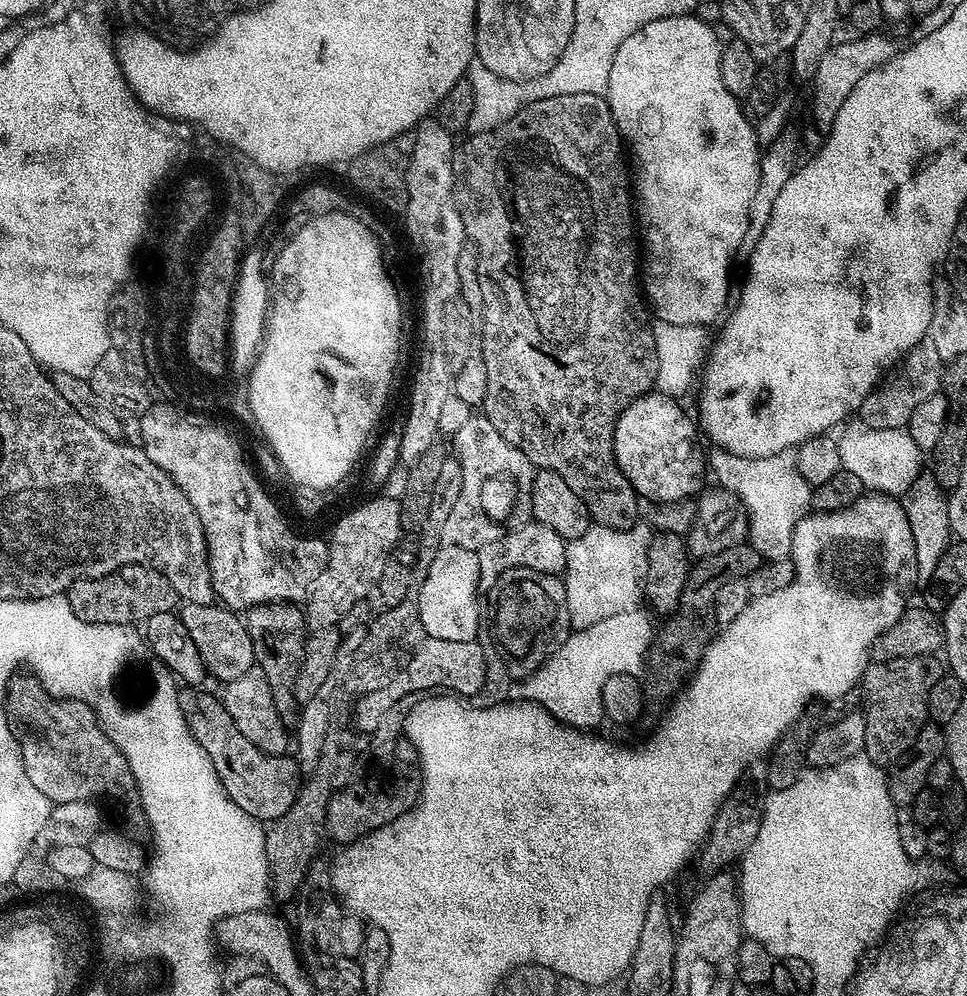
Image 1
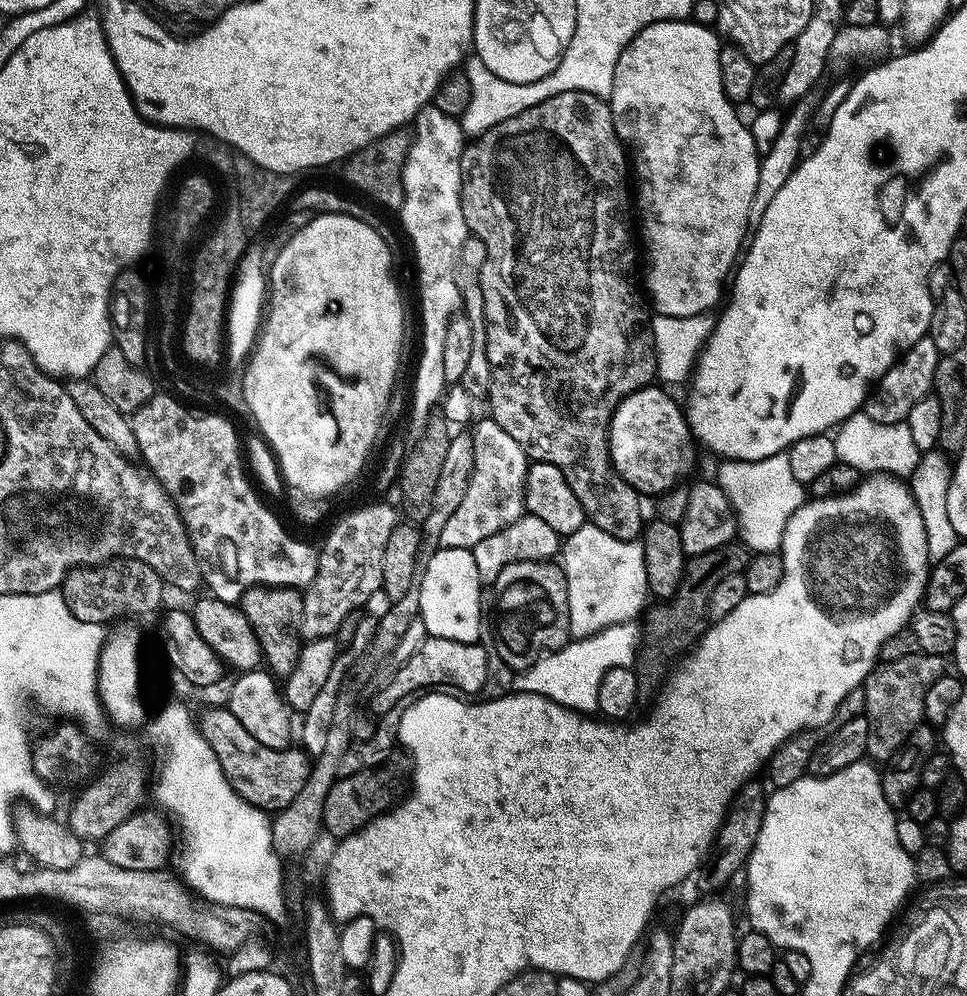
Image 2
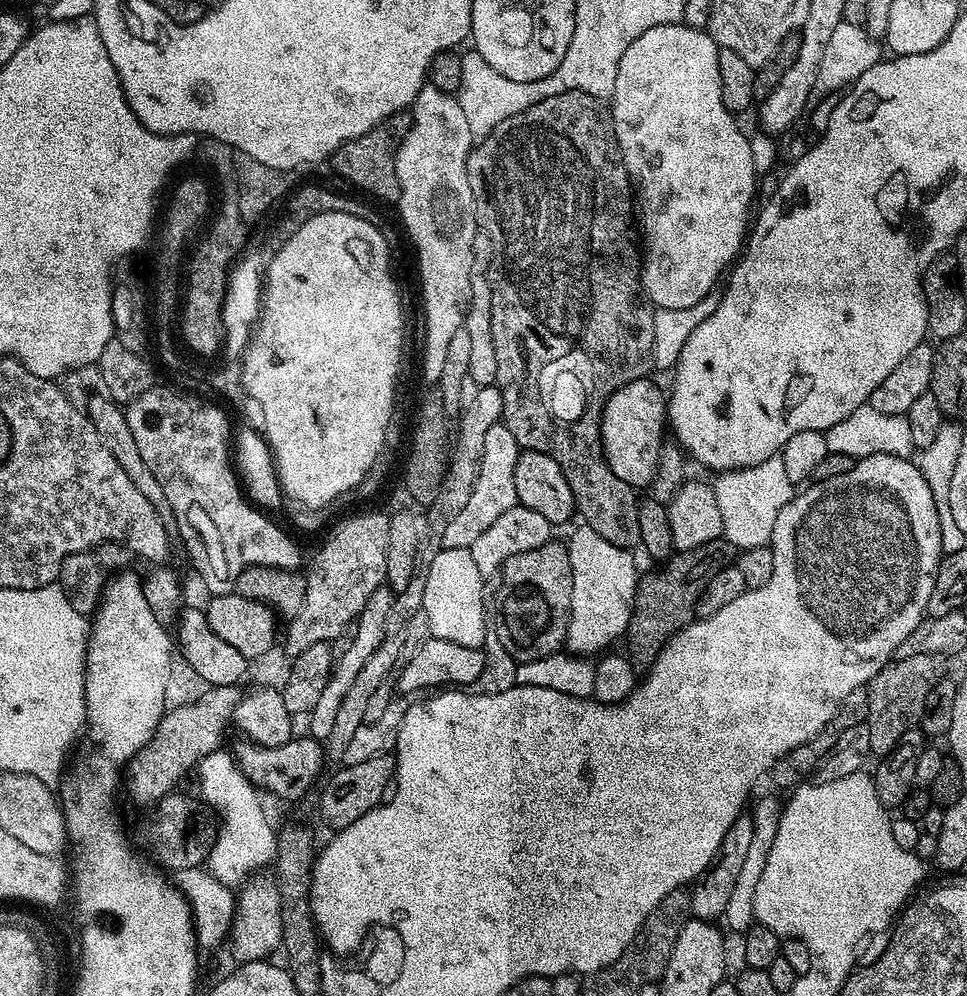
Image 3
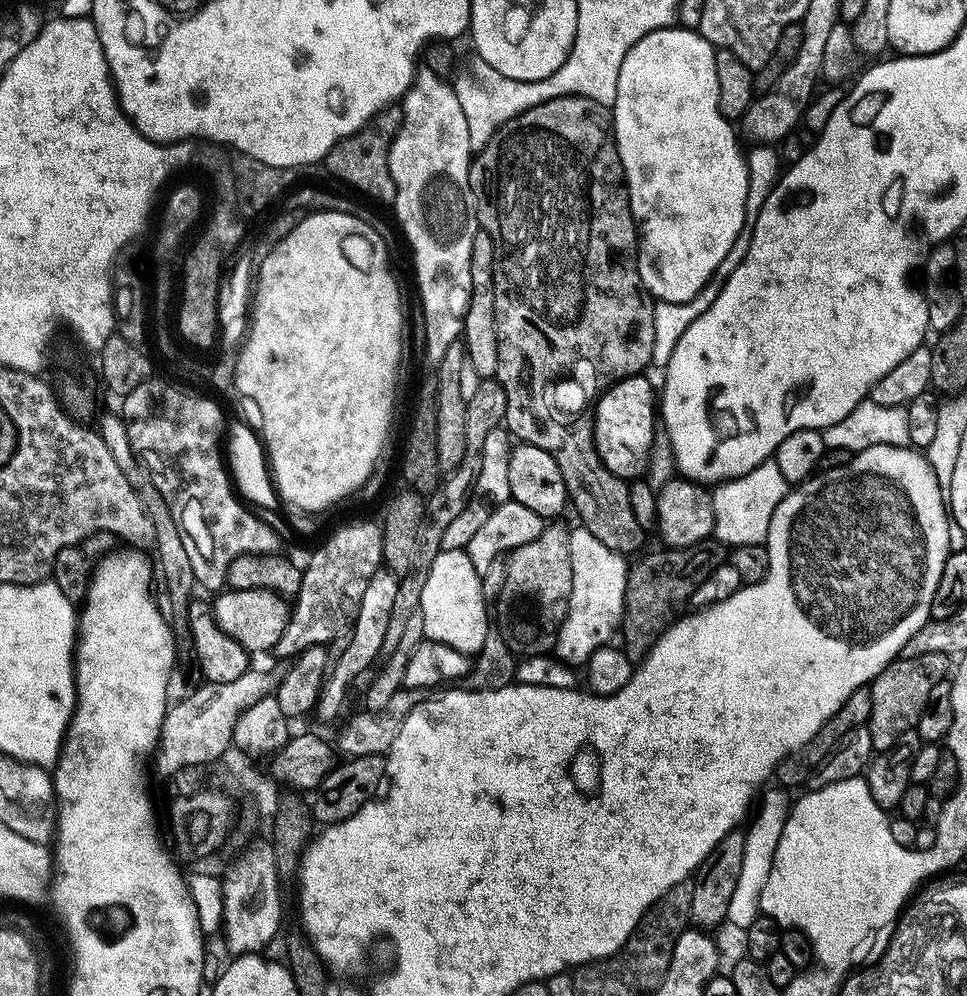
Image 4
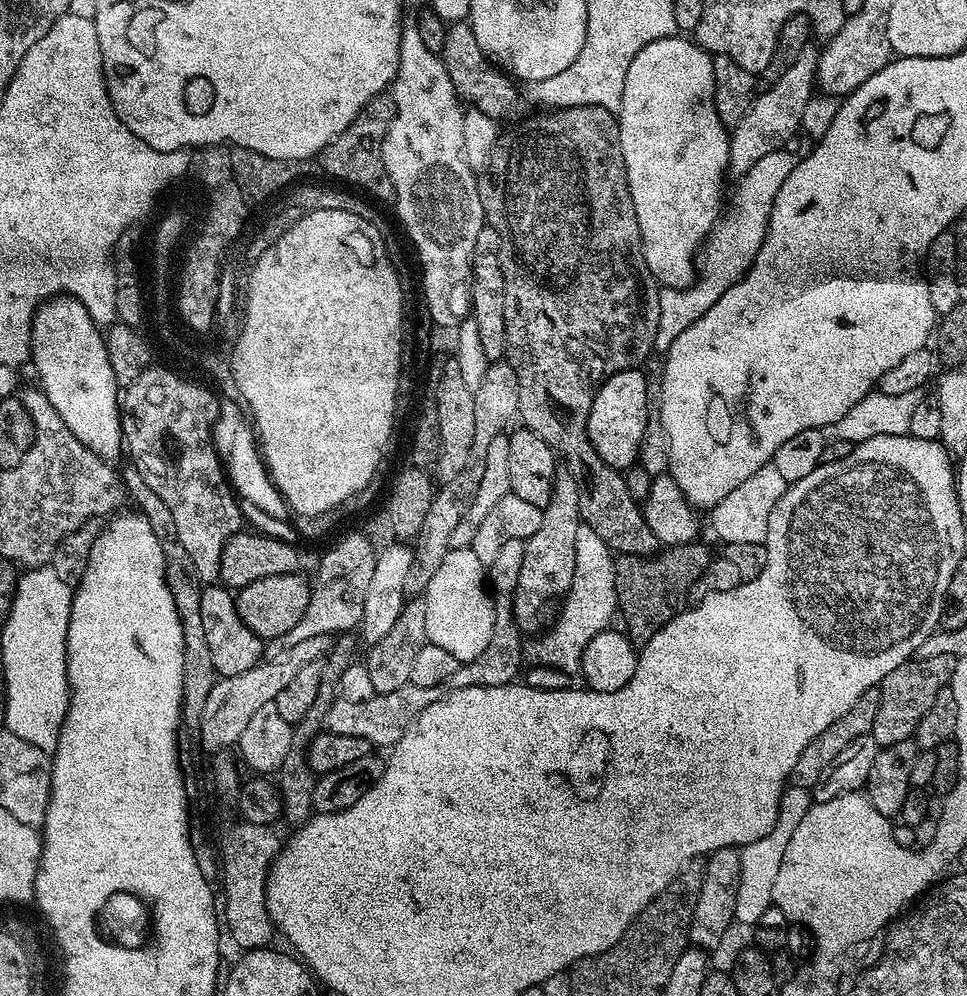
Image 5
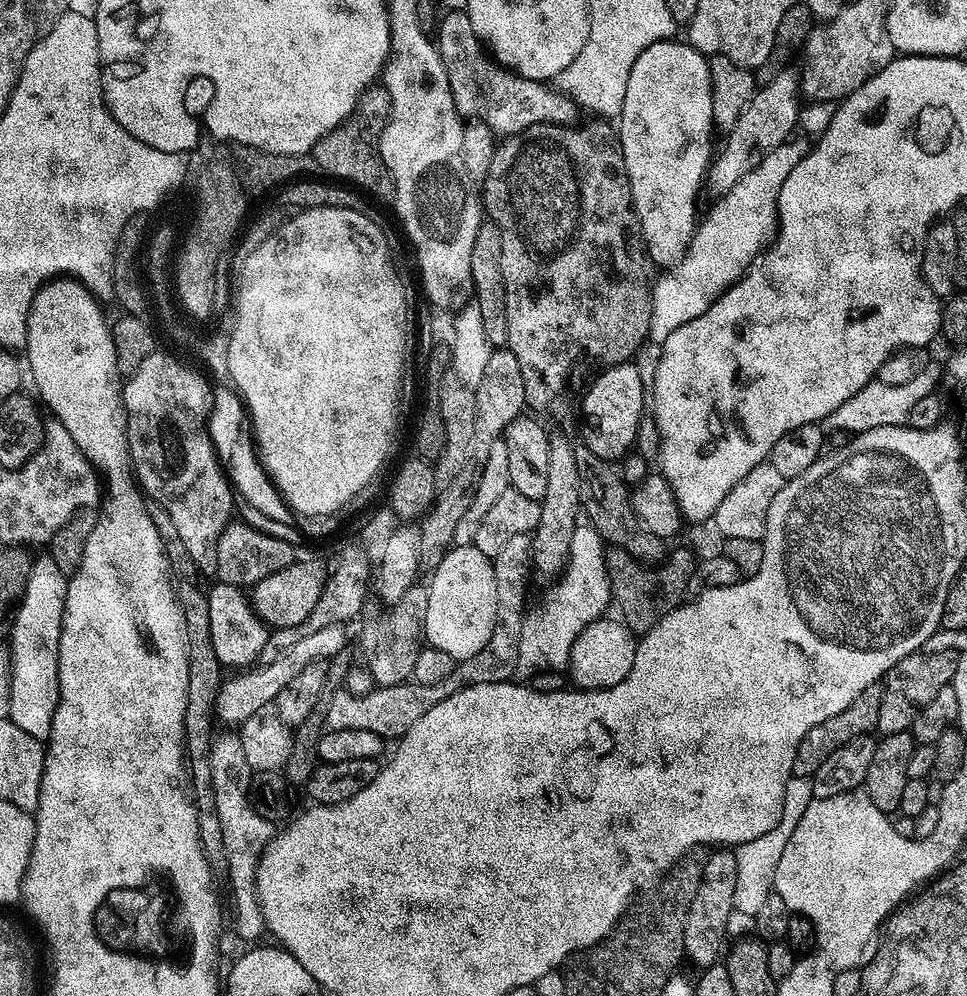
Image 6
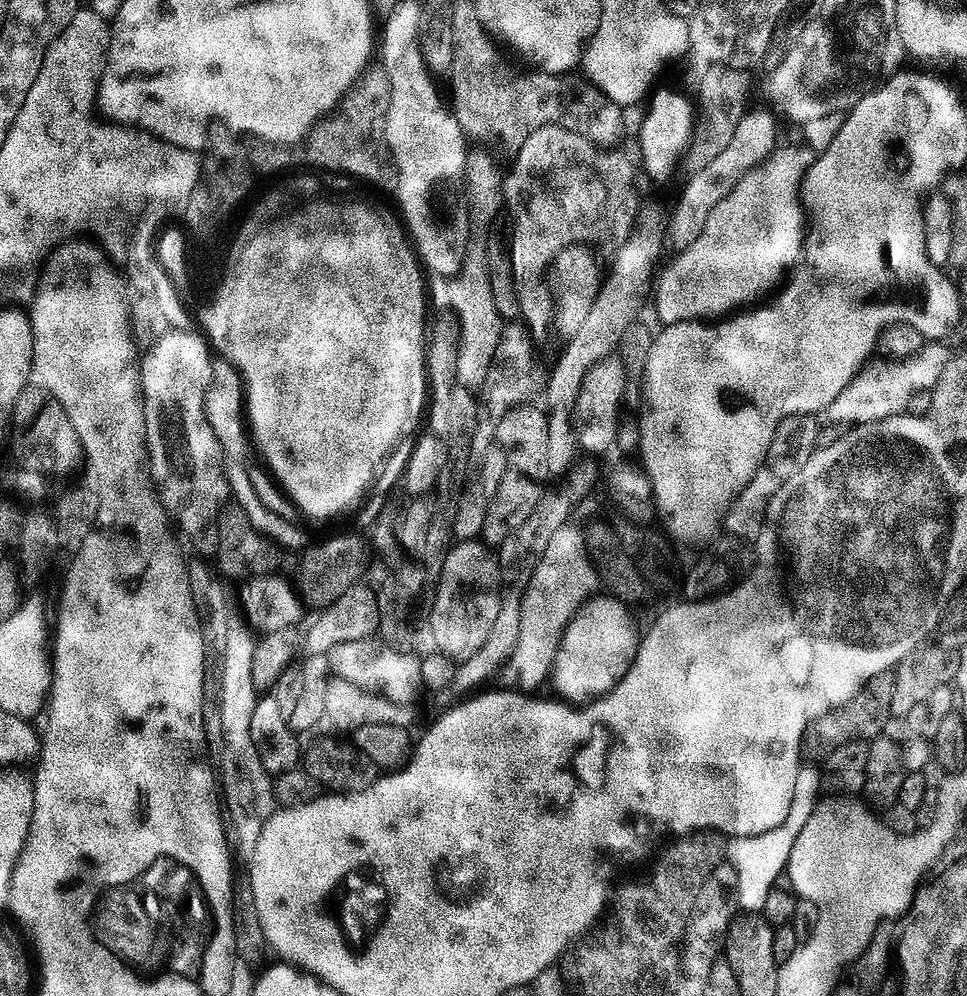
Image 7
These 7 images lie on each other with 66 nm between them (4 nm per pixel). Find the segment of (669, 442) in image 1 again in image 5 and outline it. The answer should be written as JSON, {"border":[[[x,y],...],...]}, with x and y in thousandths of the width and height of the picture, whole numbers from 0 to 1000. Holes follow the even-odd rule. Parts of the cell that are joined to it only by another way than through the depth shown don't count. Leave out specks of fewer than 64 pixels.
{"border":[[[661,368],[648,369],[628,379],[615,391],[612,407],[608,409],[608,442],[618,460],[638,472],[659,465],[664,436],[668,432],[668,402],[672,387],[662,372]]]}

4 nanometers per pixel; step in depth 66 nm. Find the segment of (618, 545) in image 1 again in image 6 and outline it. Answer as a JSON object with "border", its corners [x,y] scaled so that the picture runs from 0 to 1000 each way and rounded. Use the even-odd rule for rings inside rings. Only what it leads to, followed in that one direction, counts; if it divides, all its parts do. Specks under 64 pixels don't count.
{"border":[[[607,524],[597,525],[594,540],[589,540],[587,561],[577,578],[579,583],[551,610],[549,607],[542,619],[540,645],[538,646],[538,671],[541,674],[546,674],[546,677],[553,675],[583,675],[588,670],[592,662],[592,650],[598,641],[598,637],[602,637],[602,633],[606,633],[606,629],[610,629],[628,615],[625,613],[628,612],[629,606],[631,610],[633,589],[629,583],[629,573],[625,567],[626,549],[625,543],[613,532],[611,526]]]}

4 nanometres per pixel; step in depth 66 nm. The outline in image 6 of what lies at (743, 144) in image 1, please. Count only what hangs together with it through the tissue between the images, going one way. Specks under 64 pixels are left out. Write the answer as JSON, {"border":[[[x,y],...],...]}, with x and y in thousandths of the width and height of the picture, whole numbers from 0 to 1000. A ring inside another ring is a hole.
{"border":[[[699,38],[681,40],[679,44],[674,44],[666,53],[659,58],[656,66],[651,70],[651,78],[647,82],[647,98],[639,117],[639,136],[641,139],[641,150],[647,163],[647,171],[651,179],[654,188],[654,206],[658,209],[658,214],[662,220],[662,234],[666,237],[666,247],[668,257],[675,266],[684,265],[684,270],[690,271],[700,265],[711,252],[711,244],[716,241],[716,236],[720,233],[722,224],[722,213],[720,217],[720,196],[726,193],[726,186],[730,181],[732,166],[738,157],[736,149],[736,133],[738,134],[738,121],[736,118],[736,75],[732,69],[733,61],[727,52],[717,48],[710,42],[702,44]]]}

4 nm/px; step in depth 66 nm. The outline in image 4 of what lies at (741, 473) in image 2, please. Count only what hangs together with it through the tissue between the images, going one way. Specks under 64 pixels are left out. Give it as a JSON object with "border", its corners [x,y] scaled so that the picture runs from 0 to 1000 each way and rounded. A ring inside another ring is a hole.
{"border":[[[801,461],[789,462],[776,476],[767,476],[758,482],[748,483],[735,491],[738,508],[738,538],[746,547],[790,546],[794,541],[796,520],[805,512],[805,504],[817,493],[809,472],[805,472]]]}

